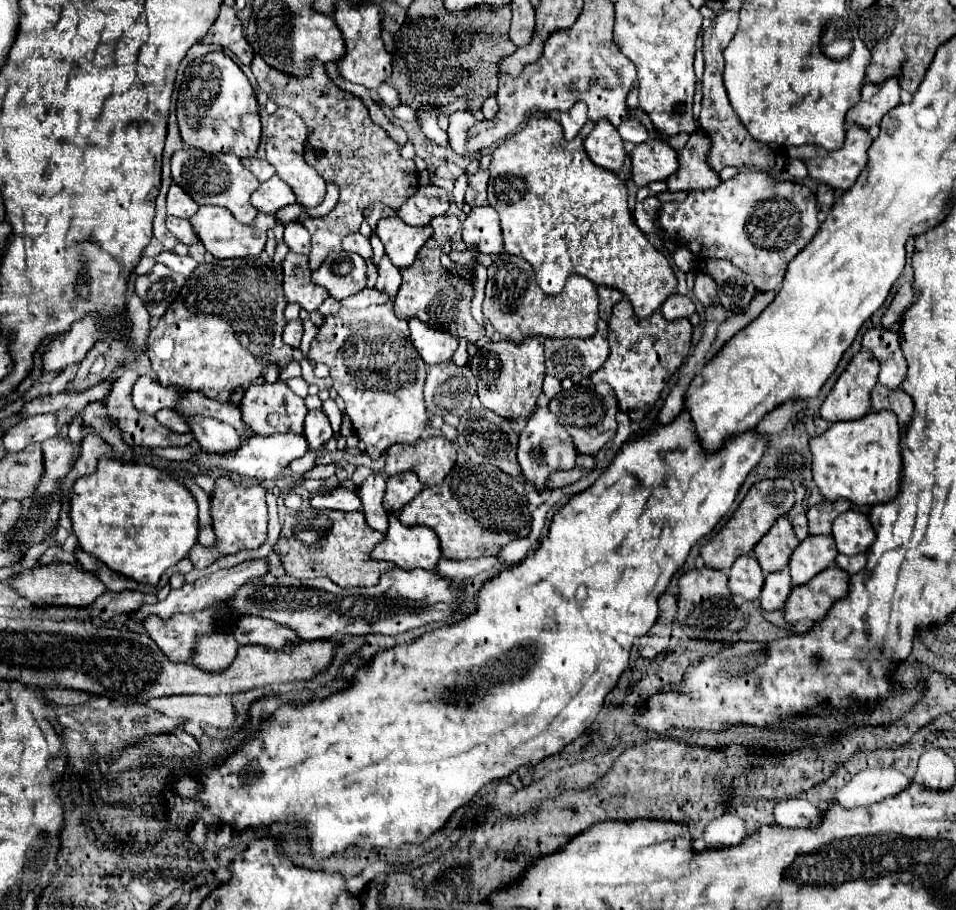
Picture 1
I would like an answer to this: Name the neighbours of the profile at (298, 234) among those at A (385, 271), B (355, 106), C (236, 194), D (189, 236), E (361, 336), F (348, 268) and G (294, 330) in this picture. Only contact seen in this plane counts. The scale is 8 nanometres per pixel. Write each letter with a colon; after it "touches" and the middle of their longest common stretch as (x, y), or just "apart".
A: apart
B: touches (309, 234)
C: apart
D: apart
E: apart
F: apart
G: apart

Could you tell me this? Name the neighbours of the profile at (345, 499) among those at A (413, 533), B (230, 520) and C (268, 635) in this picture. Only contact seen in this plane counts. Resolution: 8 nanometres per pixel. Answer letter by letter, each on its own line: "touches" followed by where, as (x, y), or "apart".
A: apart
B: apart
C: apart

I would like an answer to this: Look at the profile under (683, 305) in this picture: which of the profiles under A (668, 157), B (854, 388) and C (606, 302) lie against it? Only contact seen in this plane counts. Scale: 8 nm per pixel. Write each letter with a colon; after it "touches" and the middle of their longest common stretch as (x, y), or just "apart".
A: apart
B: apart
C: apart

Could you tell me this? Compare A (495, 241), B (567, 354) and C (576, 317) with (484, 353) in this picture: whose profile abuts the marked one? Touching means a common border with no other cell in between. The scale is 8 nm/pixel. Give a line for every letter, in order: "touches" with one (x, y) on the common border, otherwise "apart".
A: apart
B: touches (544, 355)
C: touches (522, 340)

